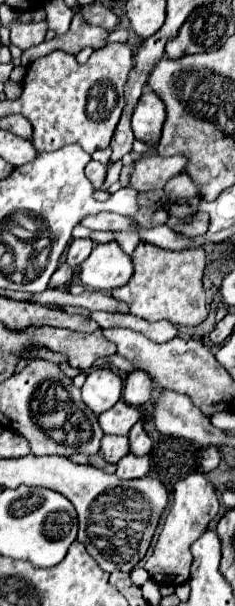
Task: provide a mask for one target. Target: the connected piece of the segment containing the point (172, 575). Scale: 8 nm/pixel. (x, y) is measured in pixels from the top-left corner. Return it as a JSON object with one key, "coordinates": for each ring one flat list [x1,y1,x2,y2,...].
{"coordinates":[[193,473,175,483,173,505,165,519,163,533,159,535,153,555,145,563,145,571,153,577,153,581,165,583,165,585,181,585,189,579,189,567,191,567,191,559,193,559,189,547,195,539,201,537,201,533,207,529,209,521,217,515,217,511,219,511,219,501,217,501,215,489,203,473]]}

